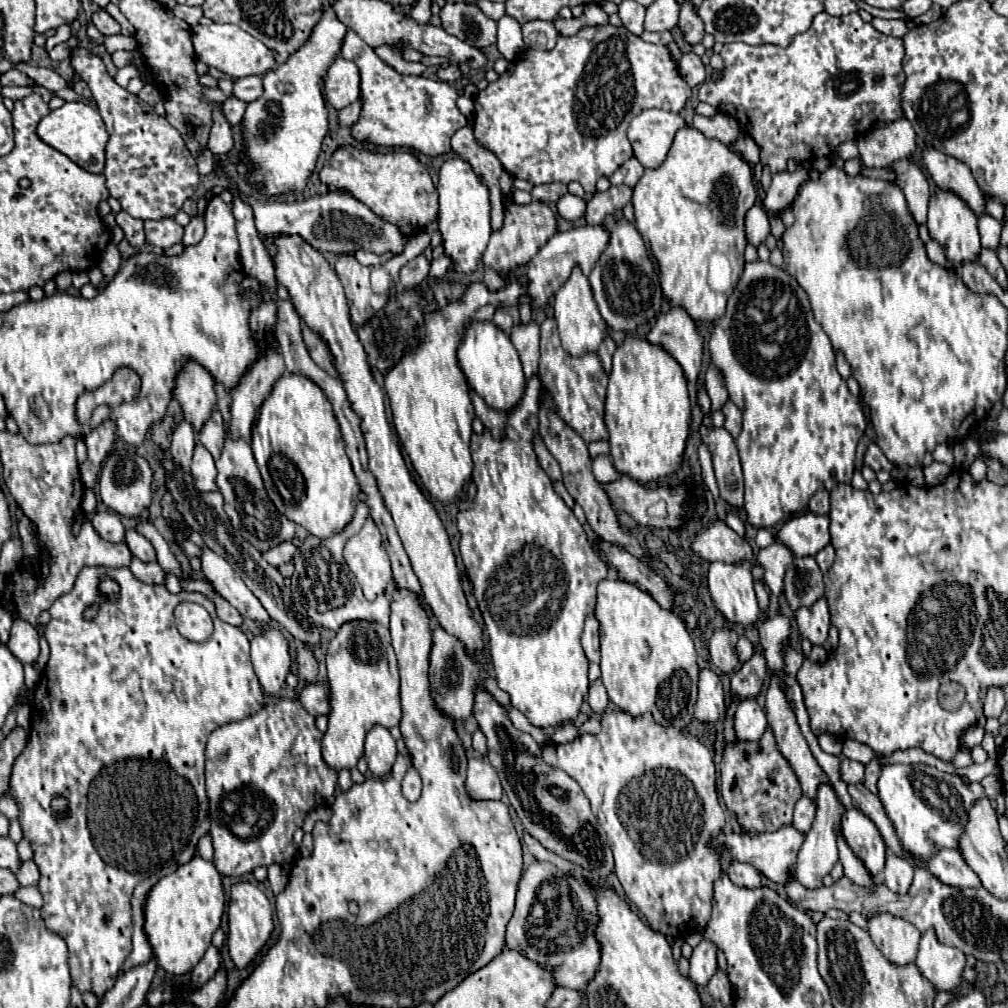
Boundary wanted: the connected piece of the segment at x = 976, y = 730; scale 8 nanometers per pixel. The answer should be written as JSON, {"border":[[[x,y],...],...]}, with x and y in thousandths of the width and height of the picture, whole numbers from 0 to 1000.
{"border":[[[973,719],[961,721],[961,723],[953,729],[953,743],[955,743],[955,745],[963,745],[967,739],[973,739],[975,729],[977,729],[977,725],[975,725]]]}

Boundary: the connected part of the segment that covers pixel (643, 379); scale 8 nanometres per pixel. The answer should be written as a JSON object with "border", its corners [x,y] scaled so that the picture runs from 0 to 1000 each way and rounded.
{"border":[[[620,334],[608,350],[600,398],[600,422],[610,465],[634,479],[670,469],[684,434],[684,420],[686,398],[676,362],[656,342],[648,342],[640,334]]]}

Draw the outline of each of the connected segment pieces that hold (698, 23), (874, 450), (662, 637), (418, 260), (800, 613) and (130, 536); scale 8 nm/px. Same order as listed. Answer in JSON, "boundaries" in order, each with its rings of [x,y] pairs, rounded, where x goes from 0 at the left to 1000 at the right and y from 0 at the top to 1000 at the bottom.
{"boundaries":[[[[682,1],[682,3],[676,5],[674,27],[676,27],[682,43],[689,45],[689,43],[695,43],[695,41],[697,41],[697,35],[699,35],[697,21],[695,21],[695,17],[688,11],[688,3],[686,3],[686,1]]],[[[864,439],[862,445],[860,445],[860,449],[858,449],[858,461],[862,461],[866,467],[872,467],[872,465],[884,467],[886,465],[886,461],[880,457],[880,453],[876,451],[876,447],[868,439]]],[[[600,574],[594,578],[590,610],[596,616],[596,672],[602,682],[604,693],[628,711],[638,711],[640,707],[644,707],[654,719],[680,723],[688,713],[693,674],[691,648],[688,634],[680,624],[680,618],[668,606],[656,604],[644,588],[638,588],[634,582],[612,574]]],[[[416,253],[398,265],[396,281],[400,285],[412,285],[424,277],[424,271],[426,271],[426,259],[420,253]]],[[[816,594],[807,598],[805,602],[795,602],[789,606],[789,616],[793,628],[803,634],[807,640],[816,640],[822,626],[822,600]]],[[[126,525],[124,527],[124,539],[128,543],[128,547],[142,559],[148,559],[148,557],[154,557],[154,545],[152,541],[134,525]]]]}

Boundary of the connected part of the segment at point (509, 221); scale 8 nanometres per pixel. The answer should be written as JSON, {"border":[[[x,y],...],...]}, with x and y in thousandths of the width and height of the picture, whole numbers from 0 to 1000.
{"border":[[[529,199],[525,203],[505,203],[501,207],[501,219],[499,225],[495,229],[487,231],[485,243],[479,251],[479,263],[491,267],[495,273],[497,271],[509,271],[509,267],[523,263],[533,249],[545,239],[545,235],[549,235],[553,231],[553,223],[551,223],[551,213],[549,209],[535,199]]]}

